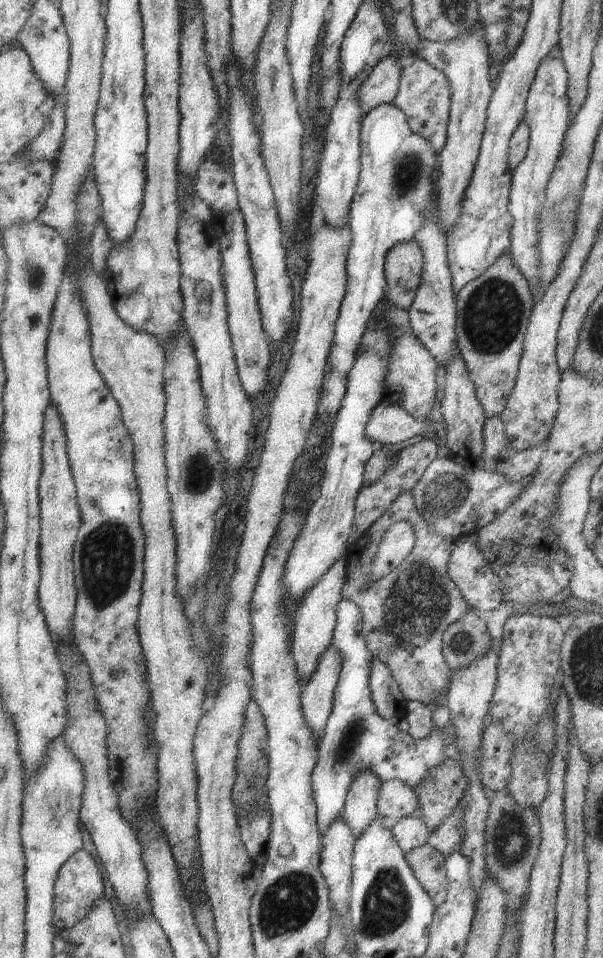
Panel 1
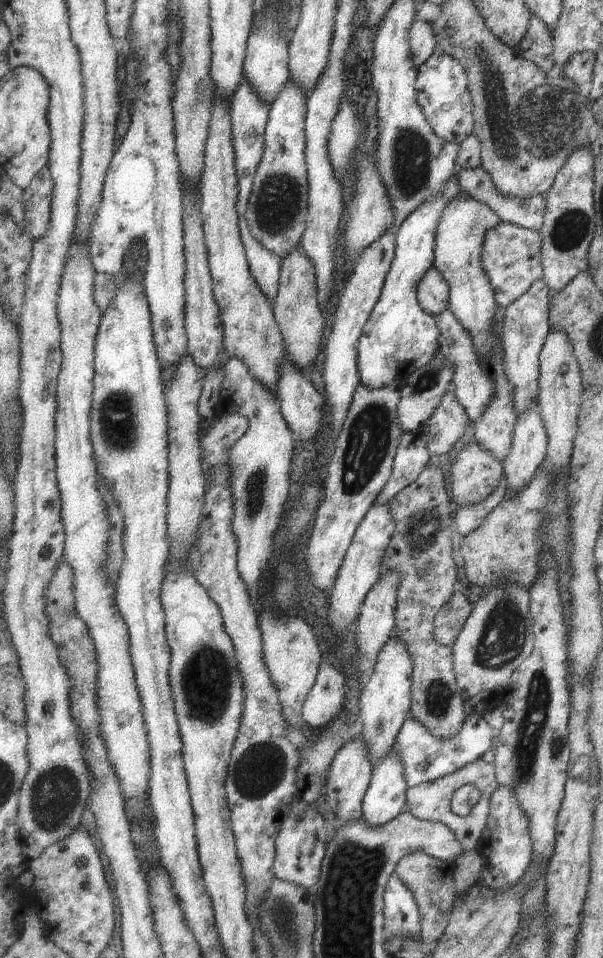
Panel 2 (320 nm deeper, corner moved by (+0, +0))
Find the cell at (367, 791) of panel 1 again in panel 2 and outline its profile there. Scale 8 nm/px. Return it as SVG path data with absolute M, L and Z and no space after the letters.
M393 634L393 638L384 644L383 651L380 652L372 671L369 681L359 696L360 713L358 715L363 722L361 735L365 737L366 743L370 746L375 768L376 764L386 757L388 750L396 743L398 734L411 715L414 660L409 652L408 644Z

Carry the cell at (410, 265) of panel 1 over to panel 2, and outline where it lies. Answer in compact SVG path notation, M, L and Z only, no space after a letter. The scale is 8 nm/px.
M434 266L421 279L418 299L426 313L439 316L450 308L450 286L448 280Z

